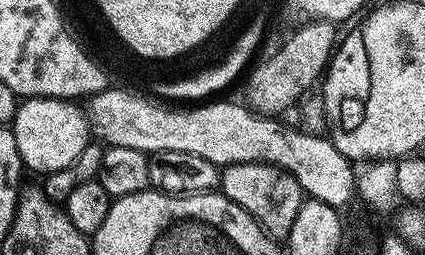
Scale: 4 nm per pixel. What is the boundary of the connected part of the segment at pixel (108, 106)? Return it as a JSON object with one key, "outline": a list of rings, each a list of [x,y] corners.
{"outline":[[[119,88],[97,92],[92,100],[90,121],[94,131],[101,132],[104,139],[101,140],[108,145],[133,148],[146,154],[157,151],[189,152],[193,156],[205,156],[205,160],[220,168],[238,162],[265,162],[292,174],[301,184],[304,195],[330,206],[343,208],[351,197],[356,197],[352,159],[337,152],[330,137],[309,135],[302,128],[294,130],[278,122],[281,121],[278,117],[264,116],[246,105],[211,100],[206,104],[192,105],[195,107],[191,110],[175,111]]]}

